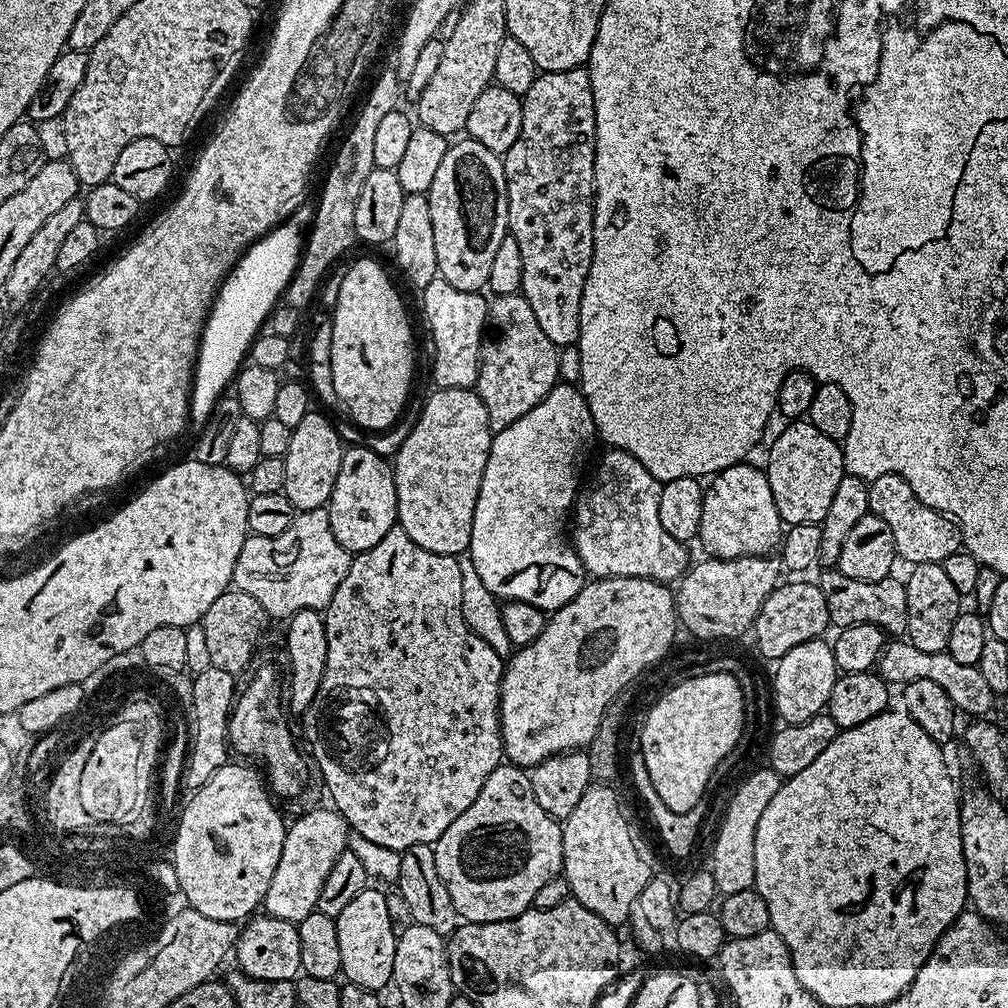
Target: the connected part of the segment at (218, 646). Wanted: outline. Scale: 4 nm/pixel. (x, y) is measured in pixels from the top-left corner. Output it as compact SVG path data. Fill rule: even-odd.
M229 590L214 598L214 602L210 602L210 610L206 610L203 620L198 624L202 634L206 634L206 651L210 654L212 667L226 670L235 677L239 677L240 672L247 673L248 663L264 636L267 624L270 624L270 618L262 610L262 606L258 606L254 598L250 598L250 594Z

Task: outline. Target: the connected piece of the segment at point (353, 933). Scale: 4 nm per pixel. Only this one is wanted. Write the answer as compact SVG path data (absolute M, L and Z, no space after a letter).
M366 886L336 916L338 926L338 947L342 949L343 979L349 984L357 984L363 988L384 990L393 983L394 952L397 929L392 929L392 912L388 909L388 900L379 892L376 886Z

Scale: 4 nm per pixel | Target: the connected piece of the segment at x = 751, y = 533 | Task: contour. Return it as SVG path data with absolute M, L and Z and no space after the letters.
M737 462L711 477L704 489L702 526L698 537L709 557L733 560L743 556L762 556L777 547L781 536L782 521L778 506L774 506L774 494L770 494L768 473L763 467L755 468L752 462Z

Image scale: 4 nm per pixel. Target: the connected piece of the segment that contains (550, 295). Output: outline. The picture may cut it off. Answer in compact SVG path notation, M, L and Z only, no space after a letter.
M581 66L570 70L557 72L540 72L534 86L526 90L522 98L522 130L518 134L518 142L510 146L510 150L503 153L504 177L506 178L506 194L508 195L508 231L518 242L518 250L522 254L522 282L520 292L530 302L530 310L534 310L534 318L538 318L538 326L546 333L546 338L554 342L557 349L565 350L580 339L580 307L582 306L582 290L586 286L586 278L590 274L592 265L592 251L594 250L594 234L592 233L592 214L594 211L594 197L596 194L596 111L594 110L594 94L592 83L588 77L587 67Z

